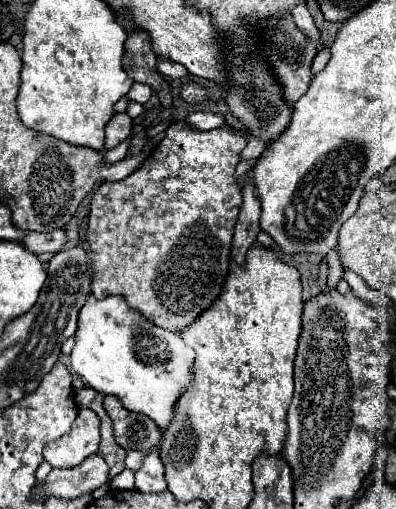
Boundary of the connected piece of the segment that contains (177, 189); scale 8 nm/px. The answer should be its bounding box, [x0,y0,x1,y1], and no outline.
[88,122,246,330]

